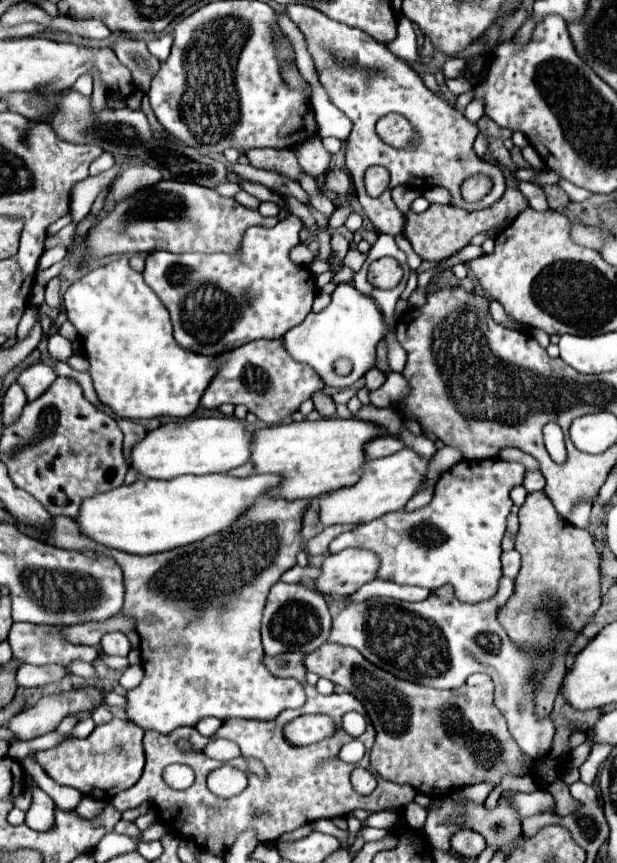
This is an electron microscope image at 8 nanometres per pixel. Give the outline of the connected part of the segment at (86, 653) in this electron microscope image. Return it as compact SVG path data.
M14 622L8 634L8 642L12 646L12 660L16 662L24 662L24 664L62 664L68 666L72 660L84 660L90 662L98 656L96 648L92 646L78 646L78 644L70 644L64 636L62 636L64 626L60 624L26 624L26 622Z

